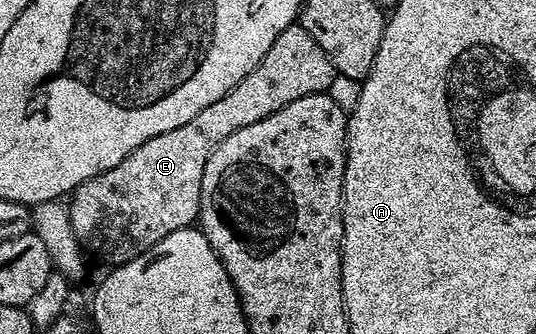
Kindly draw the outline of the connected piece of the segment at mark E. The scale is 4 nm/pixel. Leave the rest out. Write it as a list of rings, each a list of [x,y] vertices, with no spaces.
[[[294,25],[285,29],[275,39],[275,45],[267,49],[263,61],[219,101],[211,101],[207,109],[199,109],[187,125],[143,141],[115,169],[107,169],[73,190],[67,206],[71,229],[75,229],[82,248],[108,265],[120,265],[147,253],[163,237],[194,226],[201,213],[203,173],[211,153],[231,133],[239,133],[239,129],[271,117],[300,98],[328,92],[334,74],[334,60],[305,27]]]

